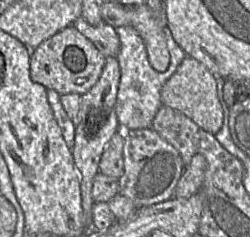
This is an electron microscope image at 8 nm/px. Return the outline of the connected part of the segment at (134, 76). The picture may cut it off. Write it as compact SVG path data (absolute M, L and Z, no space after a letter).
M165 25L163 32L170 54L170 64L164 72L157 72L149 63L146 47L139 33L130 26L114 28L119 41L120 50L117 60L120 67L120 82L117 92L115 112L121 127L124 130L150 128L154 117L161 107L161 88L174 74L177 67L186 57L185 52L173 39L170 30Z

